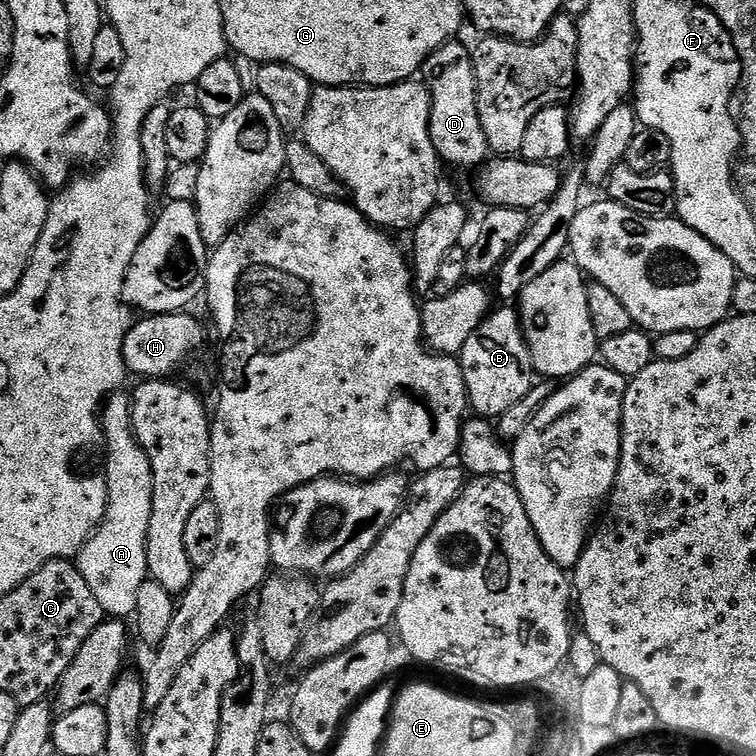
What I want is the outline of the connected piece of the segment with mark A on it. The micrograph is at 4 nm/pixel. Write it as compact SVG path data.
M112 394L107 397L102 408L102 444L108 447L108 505L104 521L80 549L78 567L82 578L86 578L86 586L90 586L94 598L98 598L98 606L102 606L104 613L112 618L128 618L134 613L138 590L144 580L149 579L148 531L152 509L152 471L150 458L136 441L132 429L132 401L127 395Z

